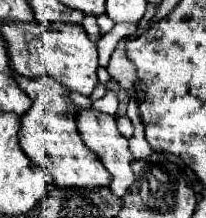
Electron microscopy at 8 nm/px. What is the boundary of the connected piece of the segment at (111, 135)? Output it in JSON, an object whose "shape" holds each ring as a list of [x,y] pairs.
{"shape":[[[89,108],[89,110],[79,110],[77,112],[77,126],[79,126],[79,132],[81,132],[81,138],[83,142],[99,156],[99,160],[105,164],[105,168],[111,172],[113,176],[113,182],[111,182],[111,192],[119,198],[123,198],[131,184],[133,184],[133,172],[131,172],[131,162],[133,162],[133,156],[131,156],[131,150],[127,146],[127,138],[117,130],[117,122],[115,122],[115,116],[109,116],[109,114],[103,114],[103,112],[97,112],[95,108]]]}

